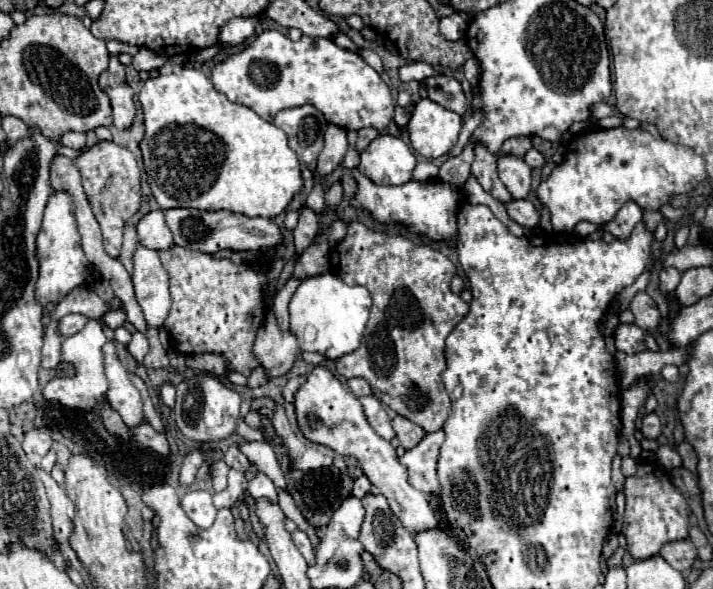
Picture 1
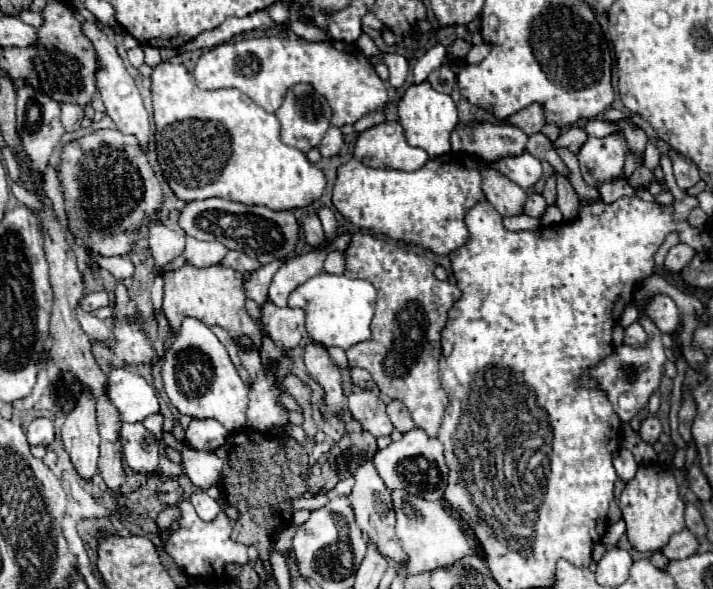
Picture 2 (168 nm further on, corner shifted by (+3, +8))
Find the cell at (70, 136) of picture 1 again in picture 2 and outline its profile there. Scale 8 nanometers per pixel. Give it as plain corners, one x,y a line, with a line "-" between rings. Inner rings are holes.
62,104
62,114
60,114
60,120
62,120
62,126
64,130
68,132
74,132
80,128
80,122
84,118
84,110
80,104

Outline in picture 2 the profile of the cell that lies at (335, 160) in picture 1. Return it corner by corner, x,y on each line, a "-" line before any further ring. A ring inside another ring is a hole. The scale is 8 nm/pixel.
330,126
318,148
320,148
322,156
336,156
336,154
340,152
342,144
344,144
344,136
342,136
342,132
340,132
336,126

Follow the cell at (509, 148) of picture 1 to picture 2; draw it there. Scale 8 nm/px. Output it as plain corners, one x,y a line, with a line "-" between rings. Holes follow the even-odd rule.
530,104
530,106
522,108
520,112
516,112
514,116
510,116
510,122
514,126
520,126
528,136
530,134
536,134
546,124
544,108
542,108
542,104

